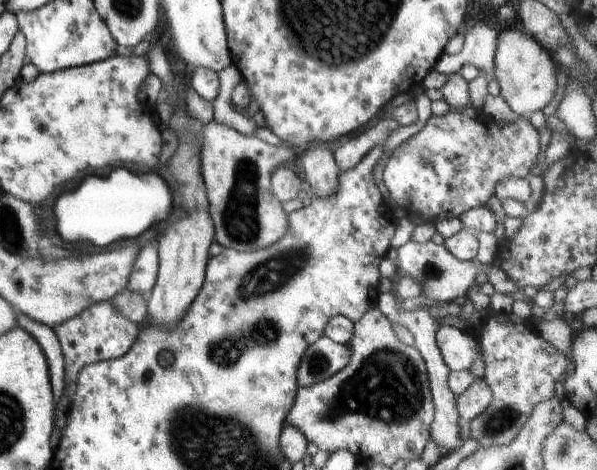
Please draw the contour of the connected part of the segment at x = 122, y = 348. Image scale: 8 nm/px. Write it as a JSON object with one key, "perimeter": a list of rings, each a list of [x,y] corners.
{"perimeter":[[[97,302],[85,308],[75,317],[53,327],[64,357],[64,391],[71,400],[76,394],[78,373],[89,364],[114,360],[125,355],[140,332],[137,324],[119,314],[111,302]]]}

